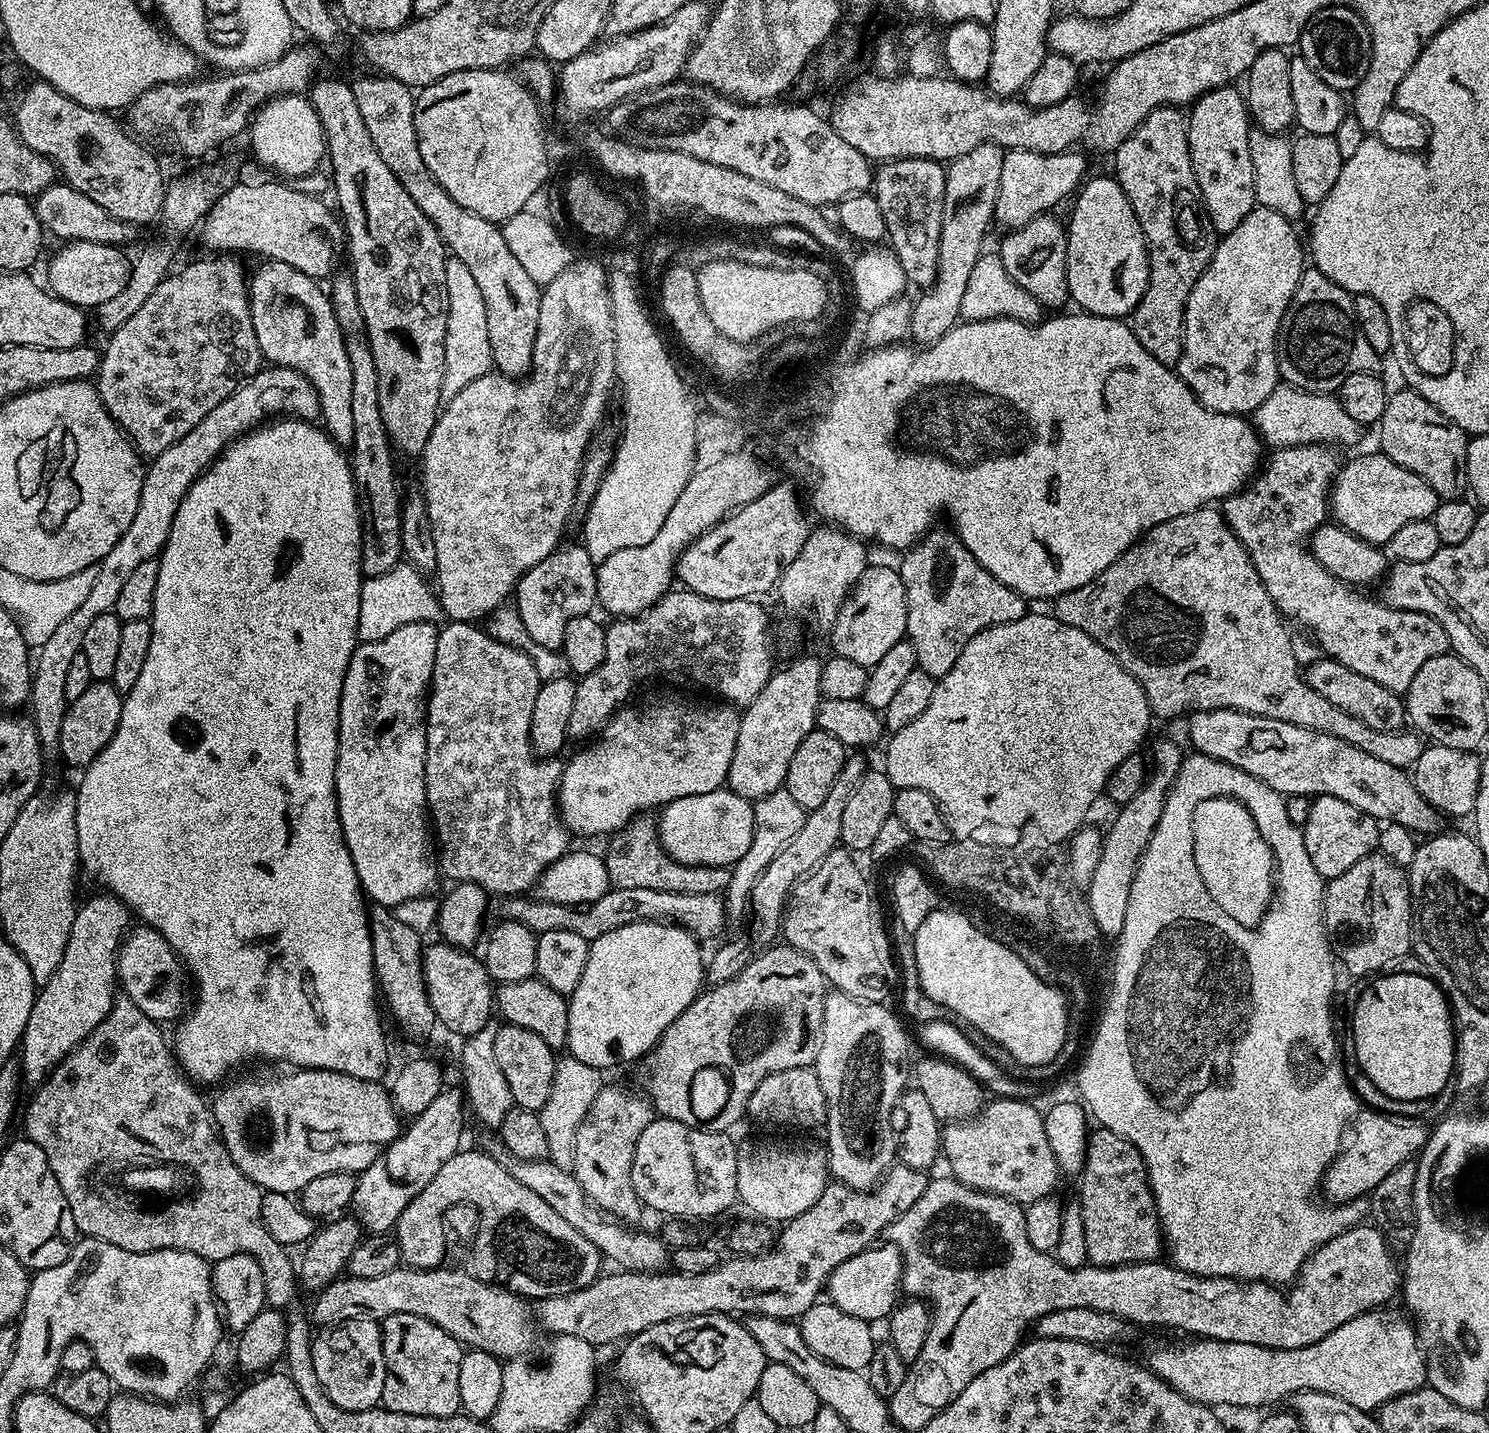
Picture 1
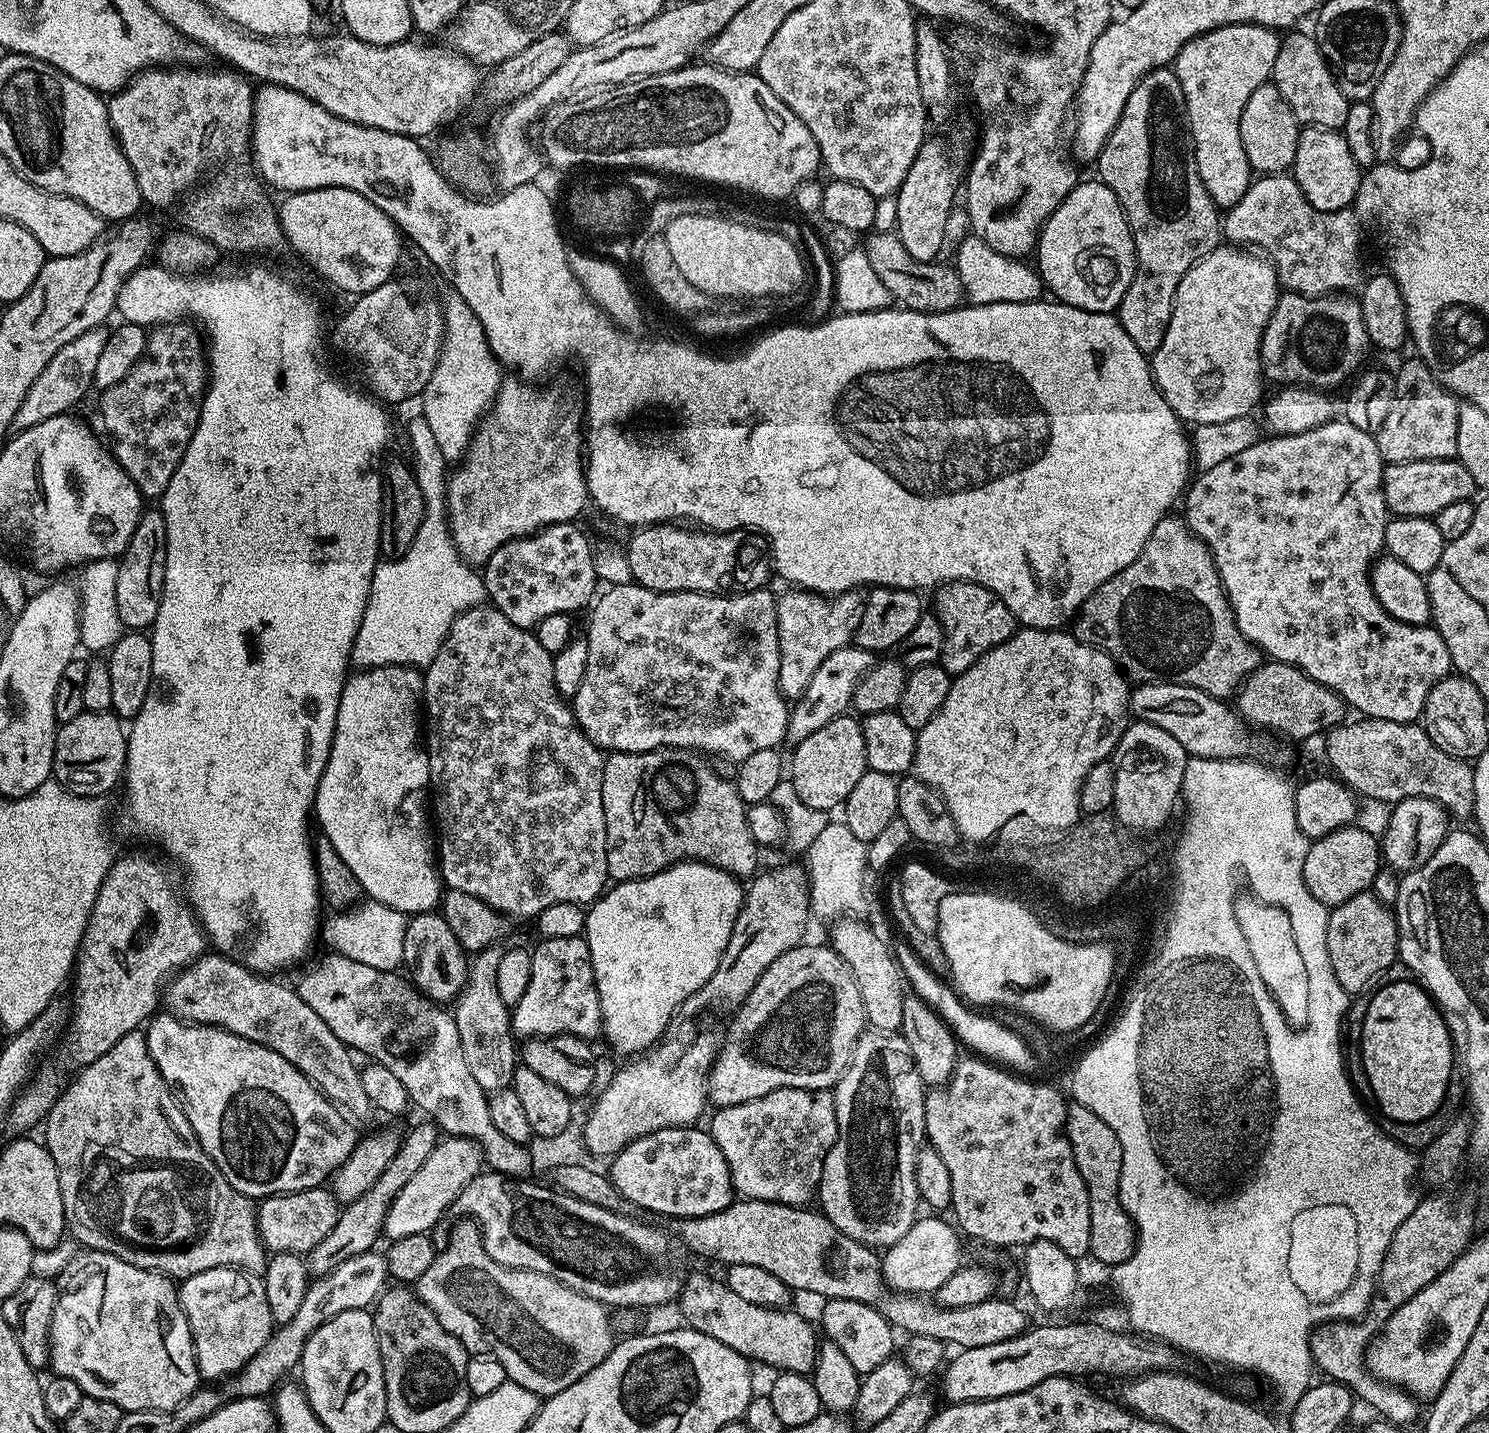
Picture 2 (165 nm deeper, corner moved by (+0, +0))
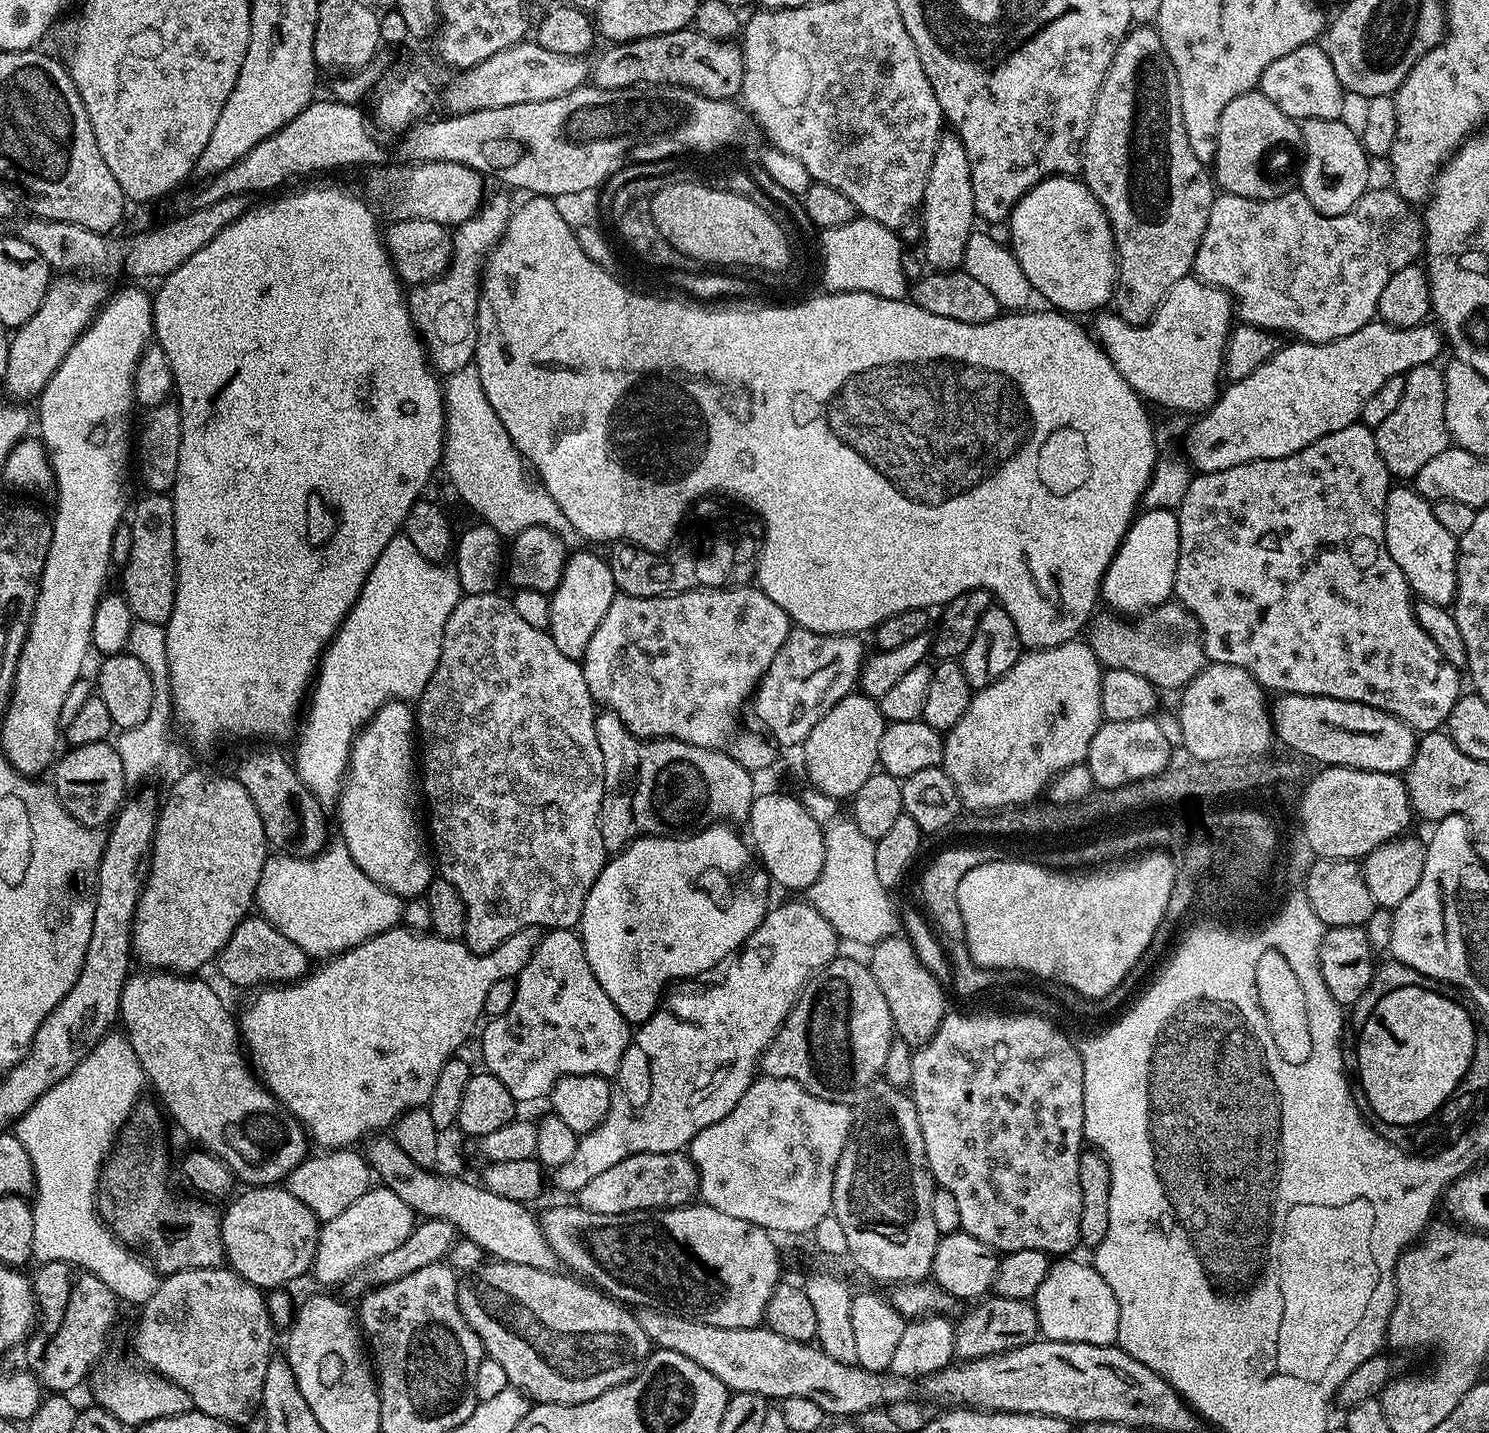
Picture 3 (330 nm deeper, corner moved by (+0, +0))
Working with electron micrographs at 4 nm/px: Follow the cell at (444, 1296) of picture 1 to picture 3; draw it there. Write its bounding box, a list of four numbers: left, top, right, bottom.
[460,1262,650,1404]

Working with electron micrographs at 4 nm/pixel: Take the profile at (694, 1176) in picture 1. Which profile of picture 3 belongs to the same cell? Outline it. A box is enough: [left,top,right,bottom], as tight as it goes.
[578,1152,700,1214]

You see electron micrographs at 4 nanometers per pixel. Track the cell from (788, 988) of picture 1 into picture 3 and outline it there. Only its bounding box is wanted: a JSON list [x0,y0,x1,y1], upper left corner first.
[758,958,893,1106]

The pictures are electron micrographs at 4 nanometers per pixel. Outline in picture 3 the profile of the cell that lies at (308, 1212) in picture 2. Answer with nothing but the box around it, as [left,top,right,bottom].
[222,1186,321,1290]

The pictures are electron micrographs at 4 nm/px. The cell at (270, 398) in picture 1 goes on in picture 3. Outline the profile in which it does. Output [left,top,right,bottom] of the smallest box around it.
[407,195,514,373]

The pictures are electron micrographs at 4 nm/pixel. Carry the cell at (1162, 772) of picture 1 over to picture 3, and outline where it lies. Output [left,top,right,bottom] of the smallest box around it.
[1086,719,1170,788]

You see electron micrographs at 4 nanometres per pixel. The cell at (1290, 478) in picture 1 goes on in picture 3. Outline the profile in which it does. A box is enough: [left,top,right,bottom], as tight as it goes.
[1174,422,1461,734]

